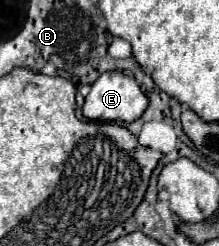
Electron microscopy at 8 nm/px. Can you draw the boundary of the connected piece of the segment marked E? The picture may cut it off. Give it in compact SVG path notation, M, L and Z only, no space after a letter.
M120 71L102 73L82 107L82 115L90 121L132 123L142 117L148 107L148 97L140 91L134 77Z

